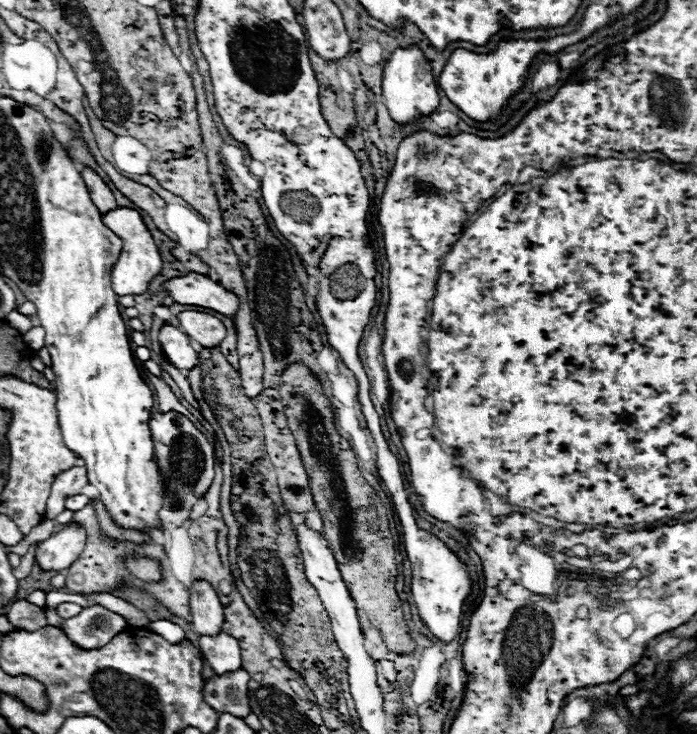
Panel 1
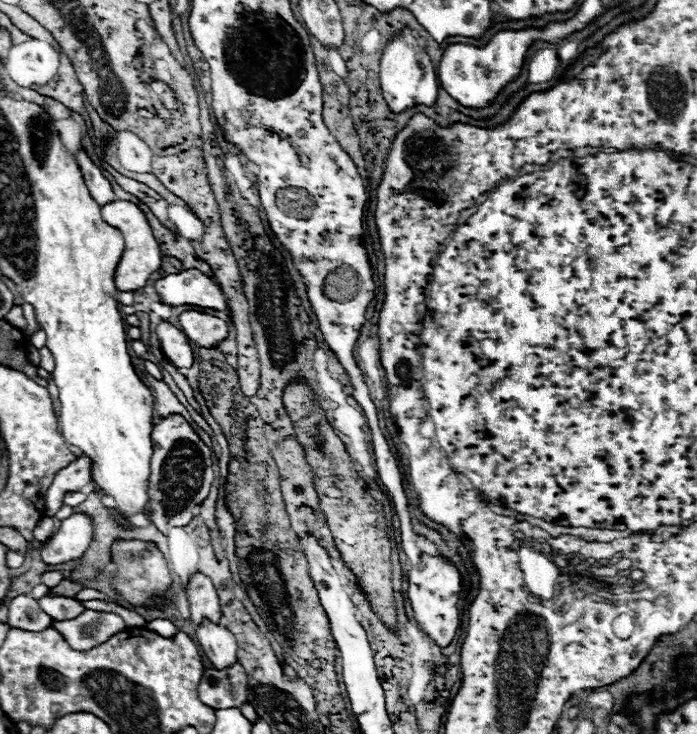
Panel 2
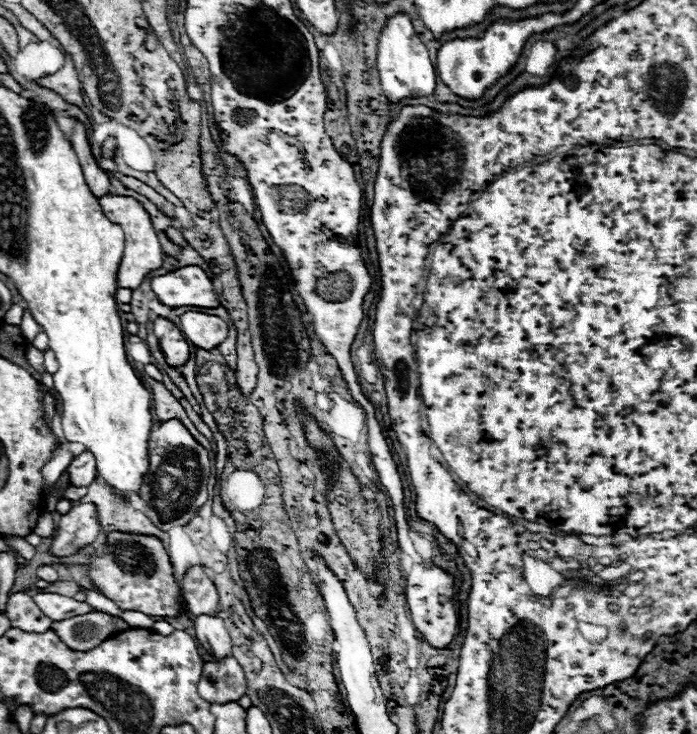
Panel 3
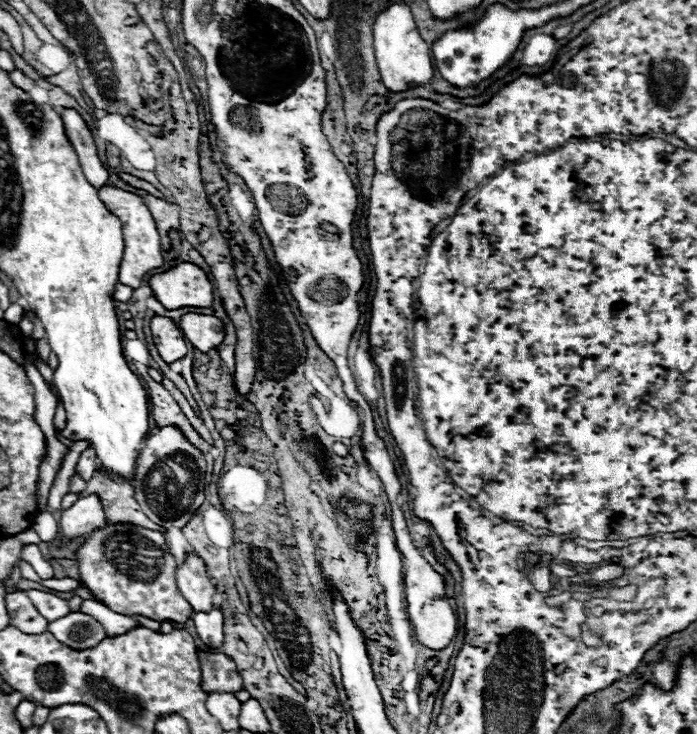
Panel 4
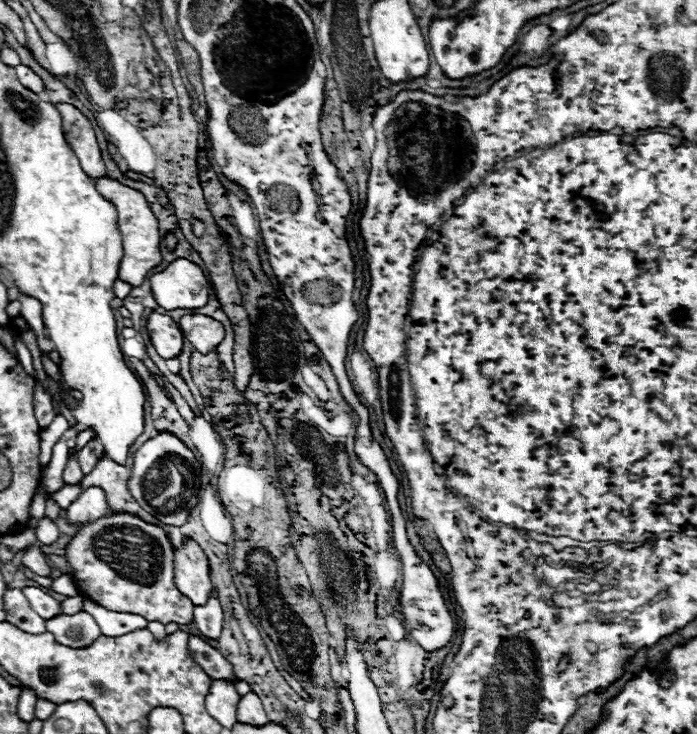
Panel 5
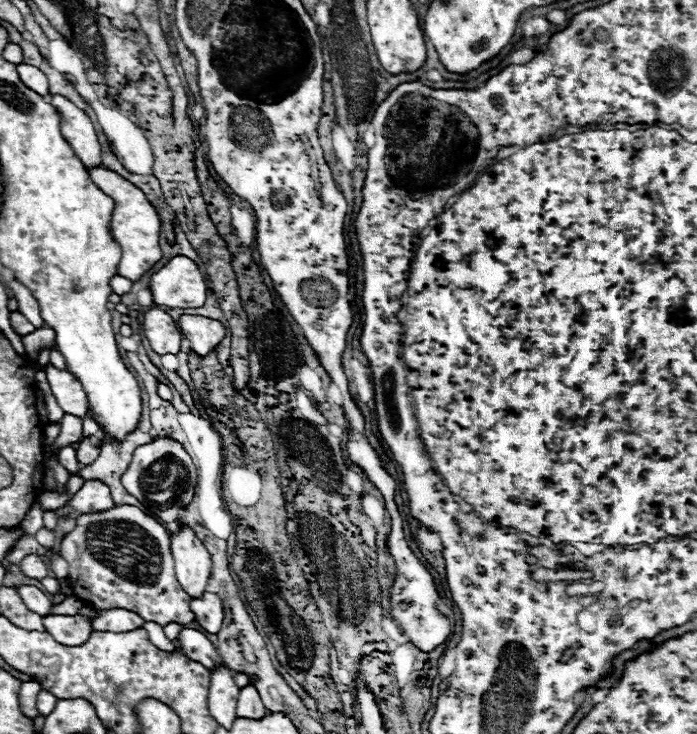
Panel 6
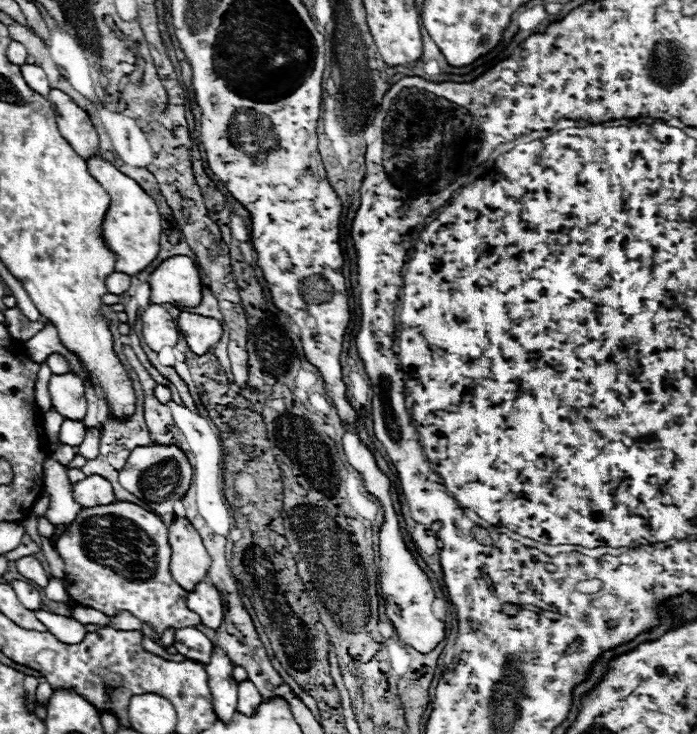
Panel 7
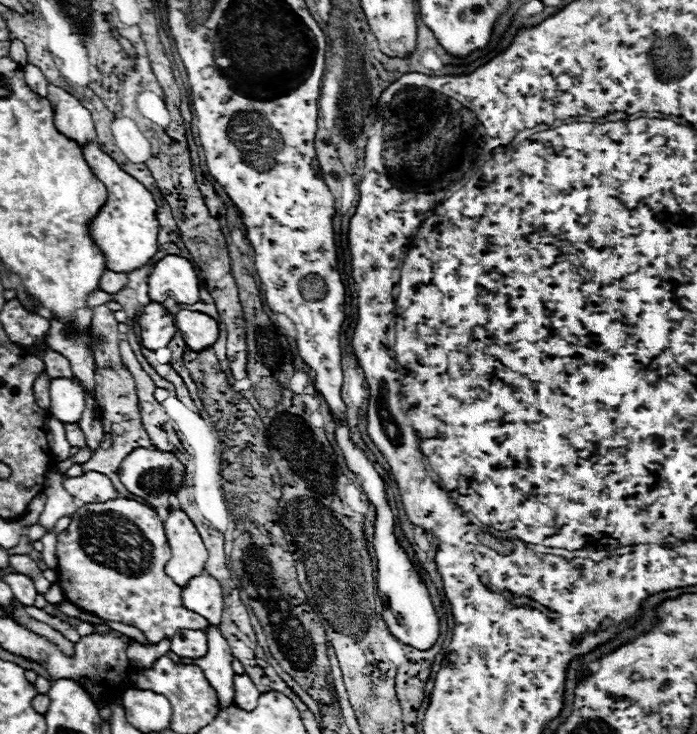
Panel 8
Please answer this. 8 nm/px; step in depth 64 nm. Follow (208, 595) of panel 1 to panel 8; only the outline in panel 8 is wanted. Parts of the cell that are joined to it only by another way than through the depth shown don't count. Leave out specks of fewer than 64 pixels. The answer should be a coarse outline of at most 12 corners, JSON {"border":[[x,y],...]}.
{"border":[[170,510],[166,574],[186,586],[204,572],[208,552],[192,520]]}

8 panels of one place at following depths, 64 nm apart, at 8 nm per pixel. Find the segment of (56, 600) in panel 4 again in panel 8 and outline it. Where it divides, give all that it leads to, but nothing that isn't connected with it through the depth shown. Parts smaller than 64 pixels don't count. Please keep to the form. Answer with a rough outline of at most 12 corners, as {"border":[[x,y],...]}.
{"border":[[6,574],[16,600],[34,606],[38,596],[32,580],[24,574]]}

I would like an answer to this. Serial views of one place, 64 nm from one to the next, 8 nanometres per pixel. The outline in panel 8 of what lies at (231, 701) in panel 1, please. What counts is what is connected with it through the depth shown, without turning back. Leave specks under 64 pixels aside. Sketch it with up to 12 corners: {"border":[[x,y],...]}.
{"border":[[180,630],[170,650],[182,658],[204,658],[208,636]]}

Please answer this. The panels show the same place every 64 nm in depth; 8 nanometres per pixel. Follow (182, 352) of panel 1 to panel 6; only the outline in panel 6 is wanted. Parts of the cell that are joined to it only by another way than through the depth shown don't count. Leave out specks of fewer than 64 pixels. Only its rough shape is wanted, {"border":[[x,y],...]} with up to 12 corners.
{"border":[[160,308],[144,314],[144,336],[158,354],[178,354],[182,332]]}

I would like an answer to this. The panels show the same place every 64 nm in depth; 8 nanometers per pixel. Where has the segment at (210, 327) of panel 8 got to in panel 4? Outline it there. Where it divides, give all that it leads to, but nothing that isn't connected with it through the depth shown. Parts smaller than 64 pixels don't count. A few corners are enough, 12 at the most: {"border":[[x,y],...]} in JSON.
{"border":[[188,312],[180,318],[184,338],[200,352],[226,336],[216,316]]}

